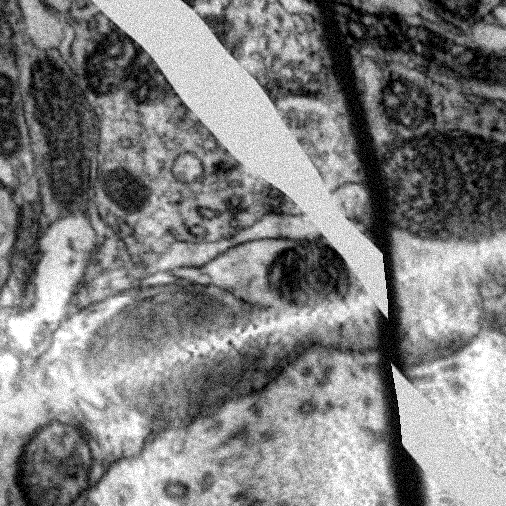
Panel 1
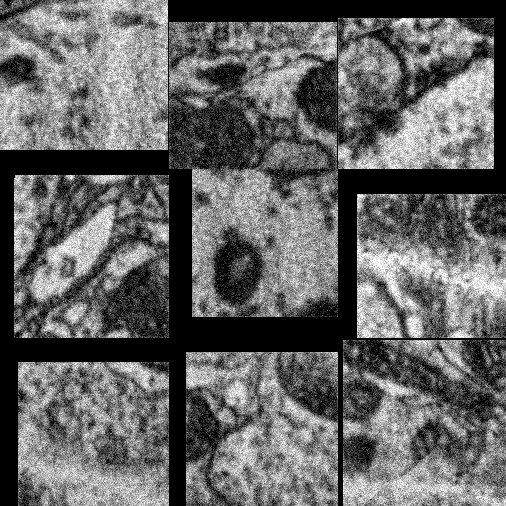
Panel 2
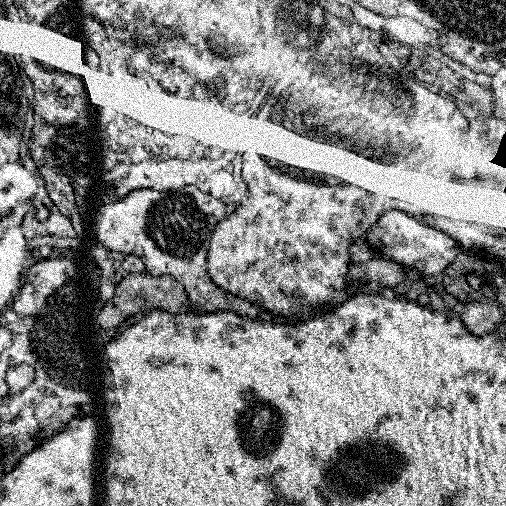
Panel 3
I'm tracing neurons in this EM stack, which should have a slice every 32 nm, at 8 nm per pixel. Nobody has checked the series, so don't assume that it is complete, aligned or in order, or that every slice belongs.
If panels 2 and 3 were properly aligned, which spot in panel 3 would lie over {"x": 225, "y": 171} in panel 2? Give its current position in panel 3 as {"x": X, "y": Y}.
{"x": 232, "y": 335}

